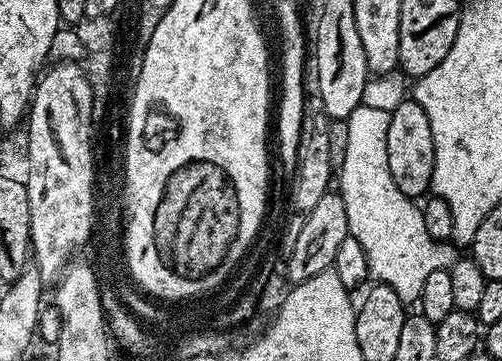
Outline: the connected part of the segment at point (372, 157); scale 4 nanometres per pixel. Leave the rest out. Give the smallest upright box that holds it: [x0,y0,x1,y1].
[337,103,459,304]

